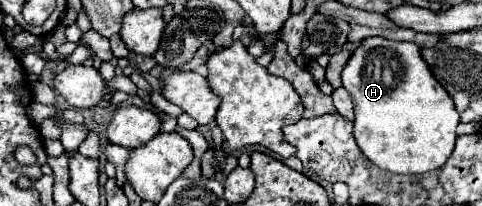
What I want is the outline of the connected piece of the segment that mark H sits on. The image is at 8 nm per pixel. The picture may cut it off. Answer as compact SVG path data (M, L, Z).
M365 38L341 72L343 88L355 104L355 142L381 170L425 174L441 168L453 152L459 114L451 96L433 78L415 42Z

